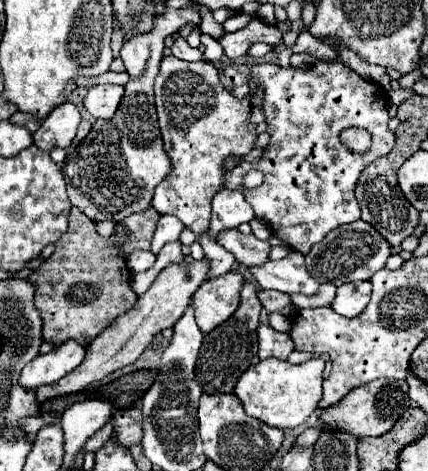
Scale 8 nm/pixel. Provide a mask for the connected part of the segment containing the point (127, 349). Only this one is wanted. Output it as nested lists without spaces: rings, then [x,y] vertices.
[[[207,258],[193,260],[191,264],[189,262],[169,264],[167,268],[163,268],[159,272],[159,276],[153,280],[151,288],[143,296],[139,296],[137,304],[131,310],[127,310],[127,314],[121,314],[107,330],[103,330],[103,334],[99,334],[99,338],[95,338],[87,346],[87,358],[83,358],[83,362],[75,370],[71,370],[71,374],[63,376],[53,386],[41,386],[41,388],[35,390],[37,400],[45,402],[49,398],[79,392],[87,384],[103,380],[107,374],[111,374],[111,372],[115,372],[115,370],[119,370],[127,364],[133,364],[141,356],[141,352],[147,348],[147,344],[153,340],[155,334],[159,334],[165,328],[173,328],[175,322],[183,316],[183,312],[189,306],[191,296],[207,280],[209,268],[211,266],[209,266]]]

